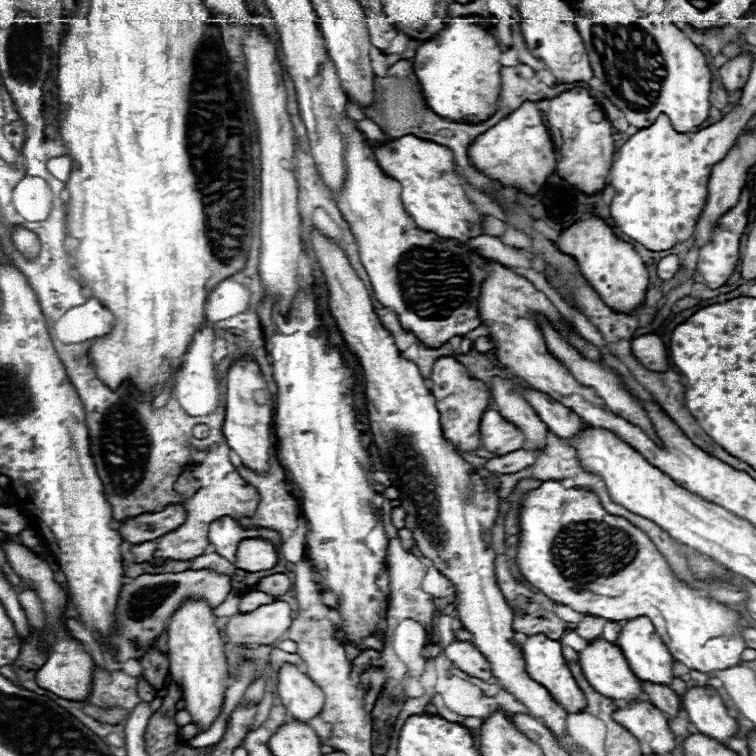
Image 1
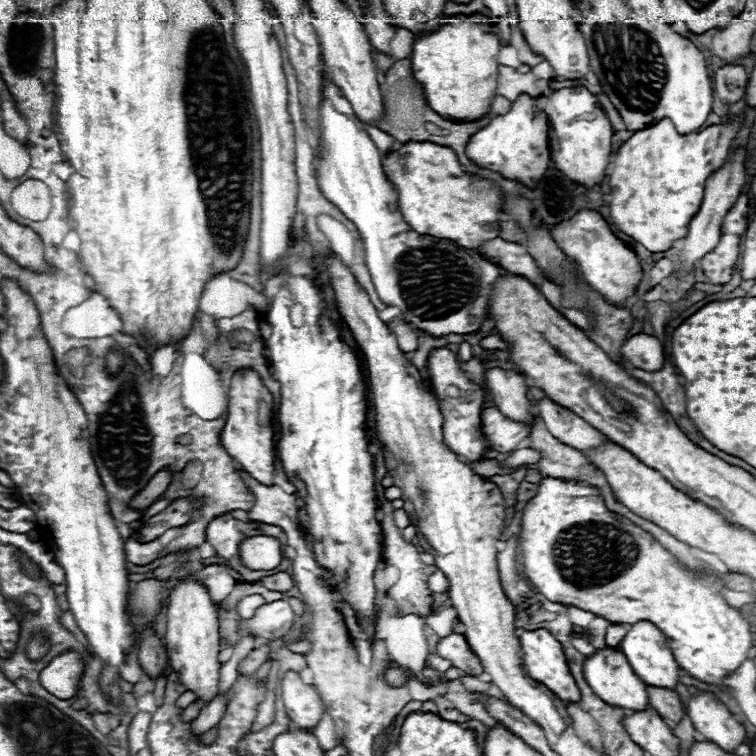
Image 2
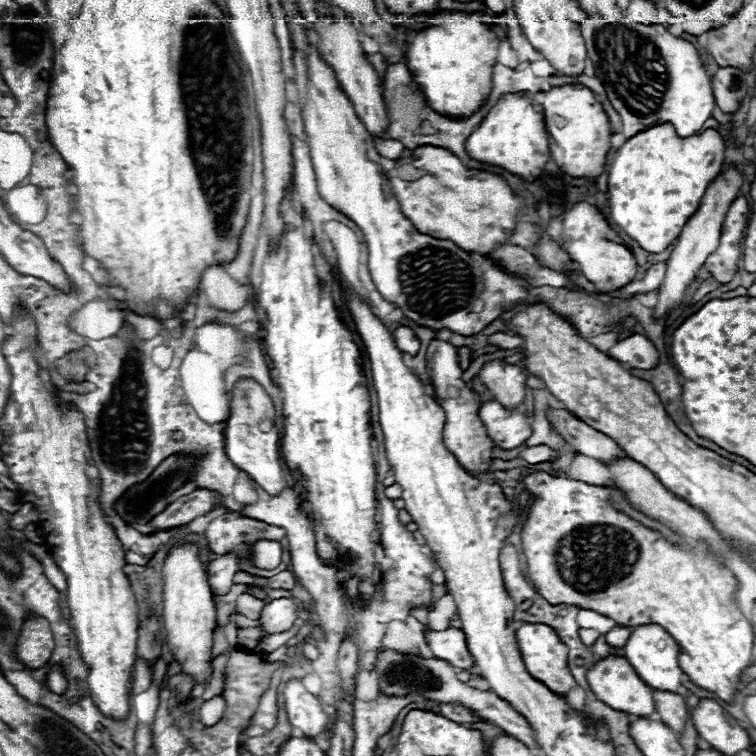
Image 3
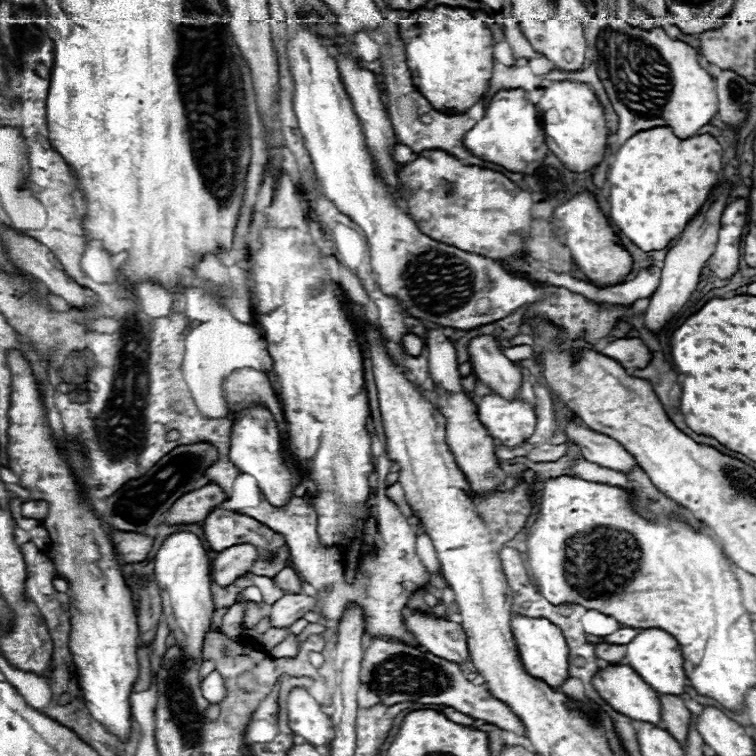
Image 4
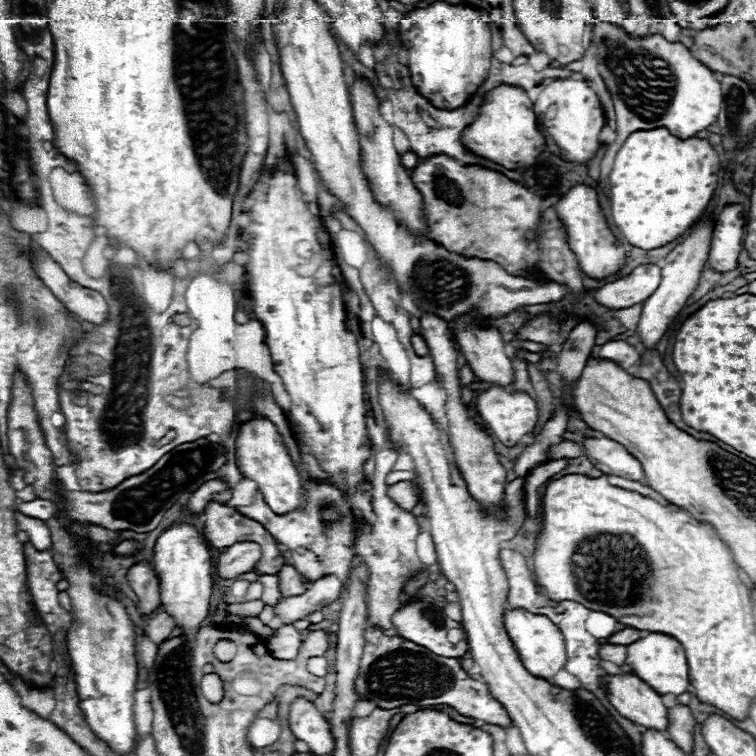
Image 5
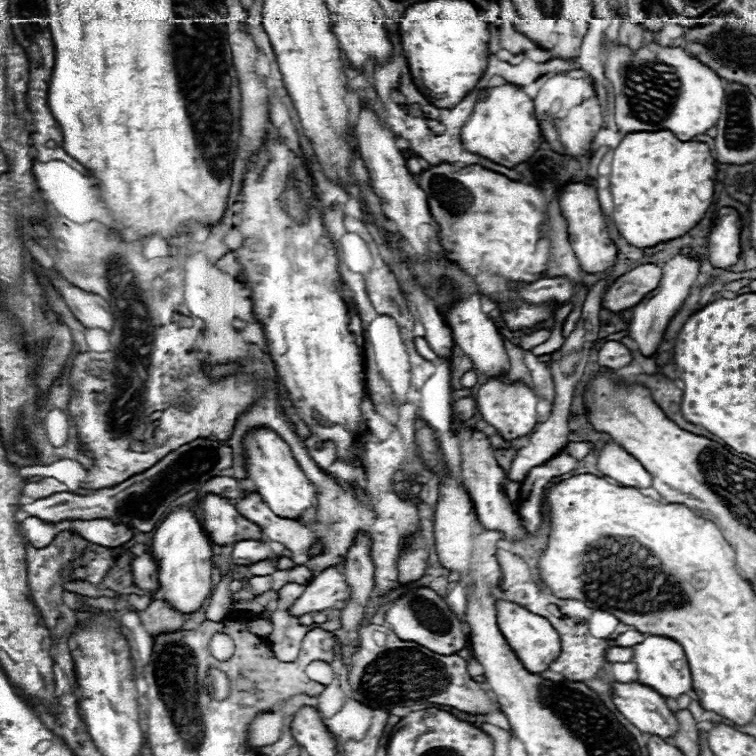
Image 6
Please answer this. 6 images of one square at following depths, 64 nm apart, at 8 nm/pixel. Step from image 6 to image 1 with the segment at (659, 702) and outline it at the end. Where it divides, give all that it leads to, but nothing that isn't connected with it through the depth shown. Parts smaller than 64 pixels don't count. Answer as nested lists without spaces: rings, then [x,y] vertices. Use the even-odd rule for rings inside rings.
[[[606,640],[588,642],[588,646],[580,652],[580,666],[588,684],[598,694],[614,702],[636,702],[644,698],[640,680],[632,676],[632,670],[628,668],[628,662],[616,644]]]

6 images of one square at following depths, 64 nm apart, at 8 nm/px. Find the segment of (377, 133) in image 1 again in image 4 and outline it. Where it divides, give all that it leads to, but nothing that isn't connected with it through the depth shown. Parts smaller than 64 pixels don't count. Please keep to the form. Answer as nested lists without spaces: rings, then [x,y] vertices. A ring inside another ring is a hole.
[[[396,146],[396,150],[394,150],[394,160],[400,162],[400,164],[408,164],[416,158],[418,158],[418,154],[412,152],[408,146]]]

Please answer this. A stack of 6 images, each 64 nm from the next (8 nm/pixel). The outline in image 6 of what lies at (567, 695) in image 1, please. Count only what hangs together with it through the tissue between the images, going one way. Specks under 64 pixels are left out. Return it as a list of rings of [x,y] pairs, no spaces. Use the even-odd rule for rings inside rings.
[[[500,598],[496,600],[496,616],[498,616],[500,632],[504,634],[506,642],[516,652],[516,656],[520,658],[520,662],[524,664],[526,670],[540,674],[560,654],[560,638],[546,618],[536,616],[536,614],[528,612],[526,608],[522,608],[514,602],[508,602],[508,600],[500,600]]]

